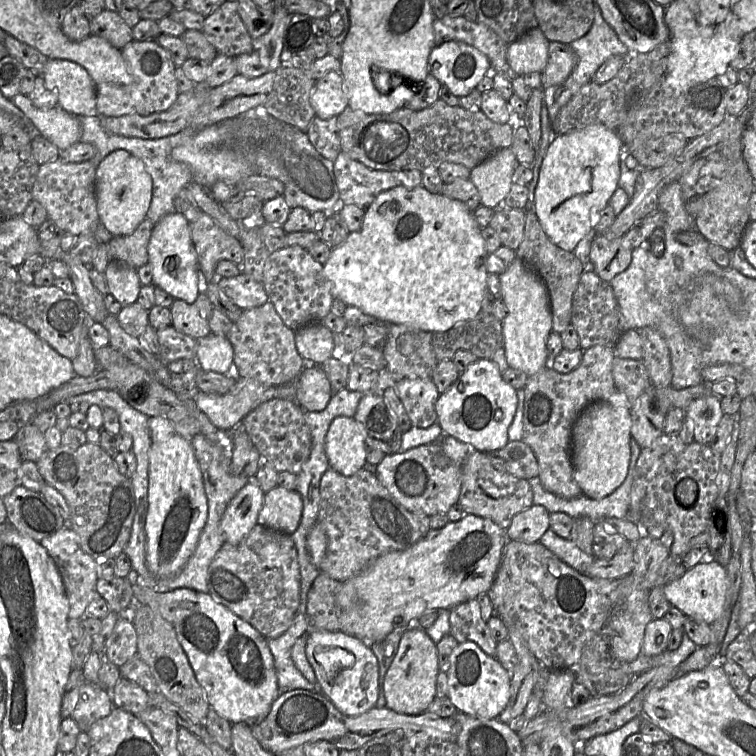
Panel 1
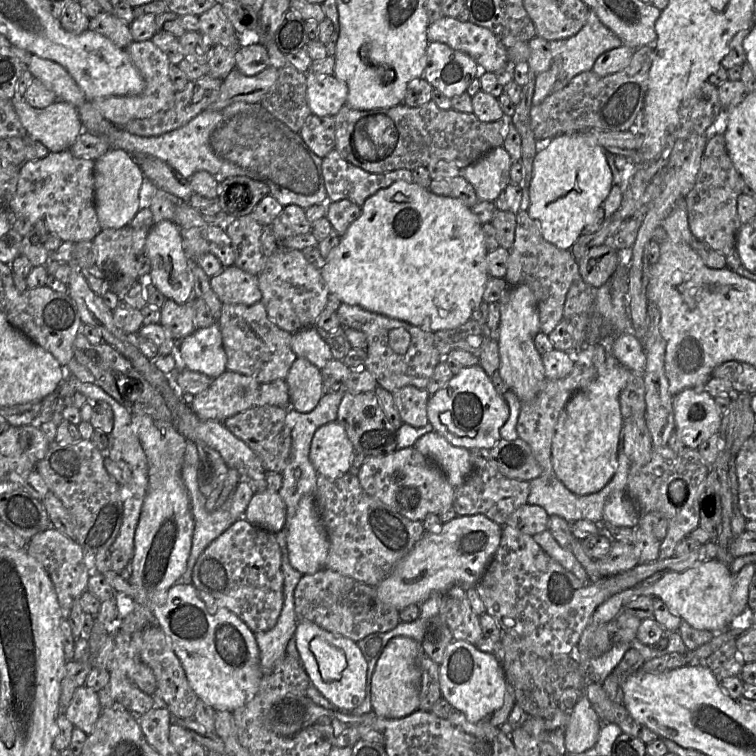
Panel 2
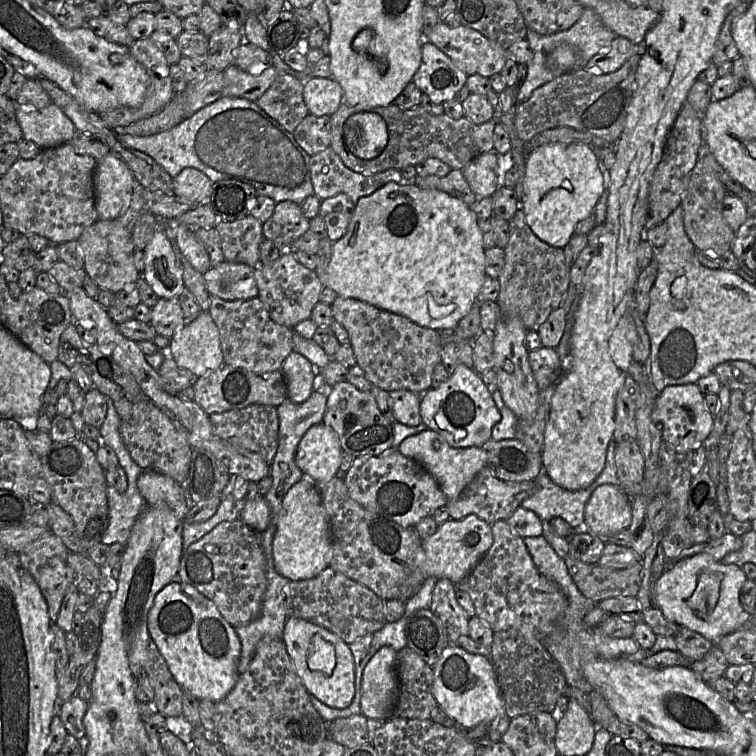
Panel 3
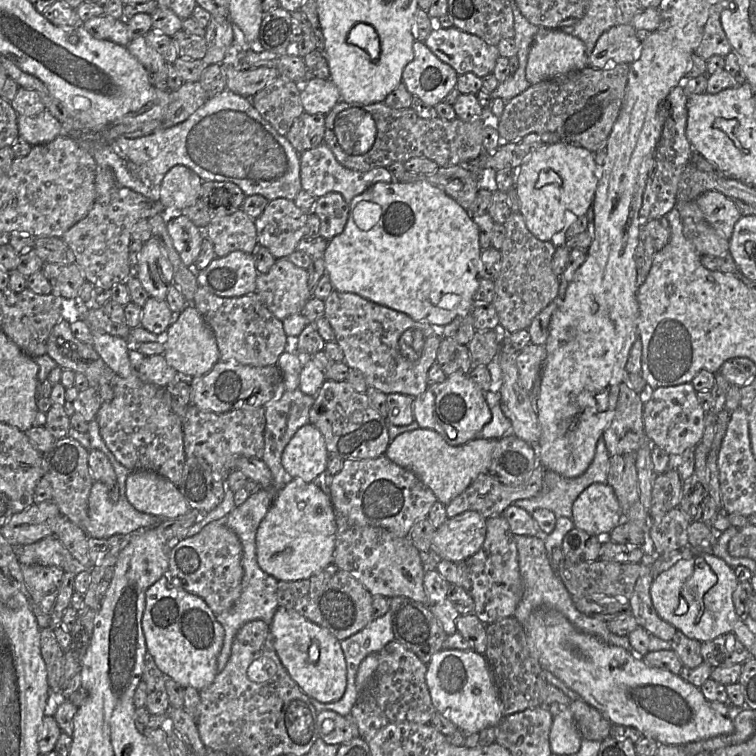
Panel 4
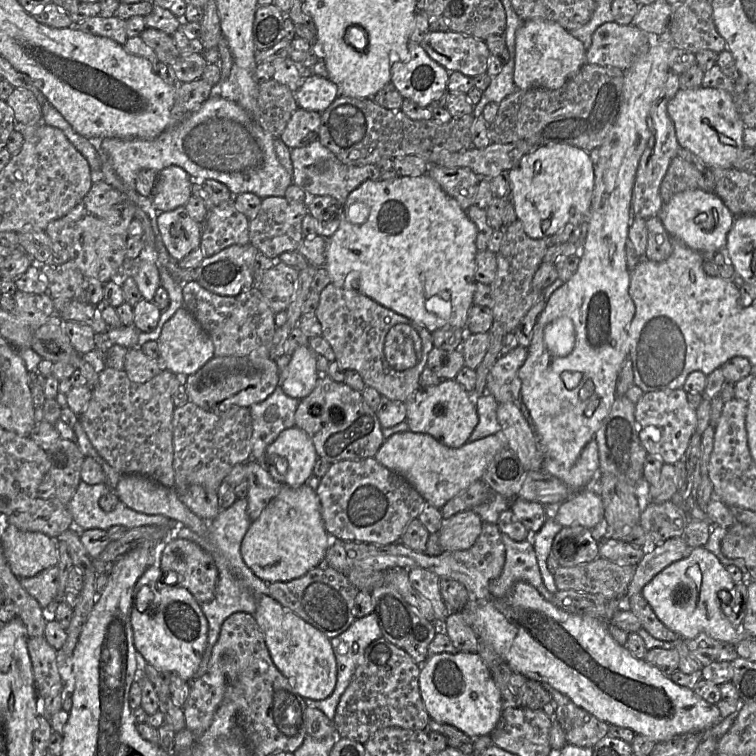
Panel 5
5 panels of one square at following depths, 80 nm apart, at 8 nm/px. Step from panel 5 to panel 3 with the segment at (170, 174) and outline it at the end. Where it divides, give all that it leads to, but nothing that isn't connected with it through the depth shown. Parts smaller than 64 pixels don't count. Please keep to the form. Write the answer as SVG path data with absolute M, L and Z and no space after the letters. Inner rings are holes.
M184 168L173 178L172 195L193 204L207 204L213 182L195 168Z

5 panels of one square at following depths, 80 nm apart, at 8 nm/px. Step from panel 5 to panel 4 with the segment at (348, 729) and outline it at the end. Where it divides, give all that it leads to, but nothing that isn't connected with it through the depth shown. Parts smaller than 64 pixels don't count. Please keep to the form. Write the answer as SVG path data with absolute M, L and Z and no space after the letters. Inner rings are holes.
M391 641L378 652L379 663L368 686L359 693L351 709L359 736L368 743L383 727L392 723L413 722L430 724L436 709L426 683L427 664L404 645Z

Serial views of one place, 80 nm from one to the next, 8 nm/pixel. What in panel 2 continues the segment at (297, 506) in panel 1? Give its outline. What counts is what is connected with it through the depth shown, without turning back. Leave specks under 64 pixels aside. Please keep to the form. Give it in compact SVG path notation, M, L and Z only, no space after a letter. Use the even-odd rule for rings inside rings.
M265 490L253 495L242 519L268 532L277 533L286 526L286 506L278 492Z

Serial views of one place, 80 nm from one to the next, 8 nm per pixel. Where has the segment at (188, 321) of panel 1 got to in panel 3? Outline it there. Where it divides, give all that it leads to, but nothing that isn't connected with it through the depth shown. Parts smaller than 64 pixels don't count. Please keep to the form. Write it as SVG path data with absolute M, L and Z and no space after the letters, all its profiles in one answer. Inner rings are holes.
M160 298L151 308L149 324L158 335L170 339L185 323L183 311L176 299Z

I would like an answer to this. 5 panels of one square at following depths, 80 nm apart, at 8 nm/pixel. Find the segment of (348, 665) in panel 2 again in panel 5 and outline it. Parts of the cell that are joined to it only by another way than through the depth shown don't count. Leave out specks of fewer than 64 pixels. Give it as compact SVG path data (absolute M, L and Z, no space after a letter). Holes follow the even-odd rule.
M256 595L256 609L252 616L264 635L273 663L289 680L295 691L304 699L328 698L334 692L337 683L337 663L330 638L268 595Z

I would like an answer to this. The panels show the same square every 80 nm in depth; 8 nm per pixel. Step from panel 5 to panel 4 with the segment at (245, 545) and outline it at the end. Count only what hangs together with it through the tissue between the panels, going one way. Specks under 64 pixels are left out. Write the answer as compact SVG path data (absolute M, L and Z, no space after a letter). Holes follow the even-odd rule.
M329 475L319 482L306 483L301 479L291 479L276 495L267 514L260 522L255 536L256 559L259 567L277 581L299 581L310 578L332 563L336 539L335 513L323 484Z

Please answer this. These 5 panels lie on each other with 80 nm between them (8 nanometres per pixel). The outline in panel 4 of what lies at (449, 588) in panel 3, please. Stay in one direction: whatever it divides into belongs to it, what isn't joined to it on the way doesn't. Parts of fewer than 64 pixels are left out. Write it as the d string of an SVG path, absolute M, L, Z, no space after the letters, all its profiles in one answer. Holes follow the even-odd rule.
M429 566L425 571L423 584L428 608L447 635L455 634L457 632L456 619L460 613L447 597L449 582L432 566Z

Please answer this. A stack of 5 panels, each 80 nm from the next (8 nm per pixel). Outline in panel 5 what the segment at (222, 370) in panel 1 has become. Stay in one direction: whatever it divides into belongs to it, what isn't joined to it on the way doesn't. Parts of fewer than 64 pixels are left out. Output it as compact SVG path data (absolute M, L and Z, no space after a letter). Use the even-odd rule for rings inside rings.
M180 308L164 324L157 343L159 360L165 369L174 374L194 374L210 359L215 357L214 344L211 337L186 308Z

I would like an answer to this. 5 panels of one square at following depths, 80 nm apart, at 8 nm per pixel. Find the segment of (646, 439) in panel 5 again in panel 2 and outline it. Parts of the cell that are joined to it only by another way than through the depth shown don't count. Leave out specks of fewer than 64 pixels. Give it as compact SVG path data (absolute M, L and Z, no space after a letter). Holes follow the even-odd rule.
M704 388L684 389L673 396L675 434L686 448L698 448L720 429L722 415Z

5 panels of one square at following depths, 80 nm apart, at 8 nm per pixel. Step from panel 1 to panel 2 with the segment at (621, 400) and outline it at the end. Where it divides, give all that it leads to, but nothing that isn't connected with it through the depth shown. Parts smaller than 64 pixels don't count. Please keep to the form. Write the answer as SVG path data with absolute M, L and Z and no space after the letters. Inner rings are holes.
M610 344L598 376L571 397L559 416L551 446L553 471L564 486L577 495L601 491L617 471L624 424L619 397L630 374L611 353Z

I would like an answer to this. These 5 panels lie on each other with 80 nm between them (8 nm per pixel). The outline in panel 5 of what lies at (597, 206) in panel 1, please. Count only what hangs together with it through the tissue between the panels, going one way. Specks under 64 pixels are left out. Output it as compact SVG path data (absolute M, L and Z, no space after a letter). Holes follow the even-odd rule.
M548 144L546 146L538 147L534 151L525 155L520 160L518 166L508 172L508 177L511 184L510 199L514 205L517 219L522 222L525 233L533 239L546 239L556 234L566 224L579 224L584 220L584 216L590 208L595 181L594 164L589 156L589 152L576 146L568 144Z

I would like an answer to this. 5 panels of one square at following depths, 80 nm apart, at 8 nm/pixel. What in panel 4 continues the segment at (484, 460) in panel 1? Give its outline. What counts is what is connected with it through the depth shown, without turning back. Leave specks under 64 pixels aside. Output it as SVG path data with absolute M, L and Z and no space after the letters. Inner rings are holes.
M538 464L521 483L508 486L491 477L487 472L480 474L459 496L446 505L448 518L465 511L476 511L485 519L502 516L505 509L517 500L537 496L543 488L545 469Z

